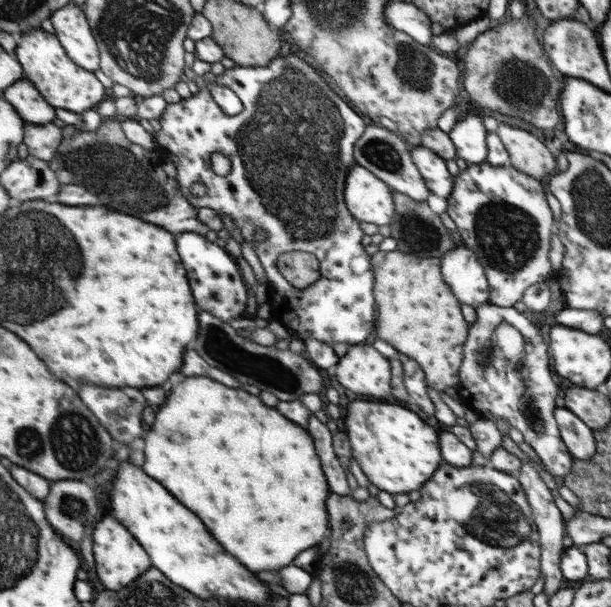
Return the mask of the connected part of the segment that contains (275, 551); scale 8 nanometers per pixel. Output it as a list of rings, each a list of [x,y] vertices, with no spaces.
[[[207,377],[183,379],[179,385],[169,389],[165,403],[159,407],[159,411],[155,415],[155,423],[153,423],[151,431],[145,433],[143,441],[145,441],[145,447],[143,447],[145,463],[141,469],[145,469],[145,473],[149,473],[149,477],[153,477],[155,481],[161,481],[161,485],[165,485],[165,489],[169,489],[169,493],[173,493],[173,497],[177,497],[177,501],[181,501],[181,505],[189,505],[189,509],[193,509],[193,513],[197,513],[197,517],[201,517],[201,521],[205,521],[205,525],[209,525],[209,533],[213,533],[213,537],[217,537],[217,541],[221,541],[221,545],[225,545],[225,549],[229,549],[229,553],[233,553],[233,557],[237,557],[237,561],[241,561],[241,565],[245,565],[247,569],[253,569],[253,573],[271,571],[271,569],[289,565],[289,561],[293,561],[293,557],[297,553],[301,553],[305,547],[317,545],[323,539],[323,533],[327,527],[327,513],[325,513],[325,503],[323,503],[325,491],[327,491],[327,481],[319,467],[321,463],[315,457],[311,437],[303,429],[299,429],[297,425],[293,425],[291,421],[281,417],[274,407],[269,409],[269,407],[261,405],[261,401],[257,397],[247,395],[246,391],[225,387],[225,385],[215,383]]]

